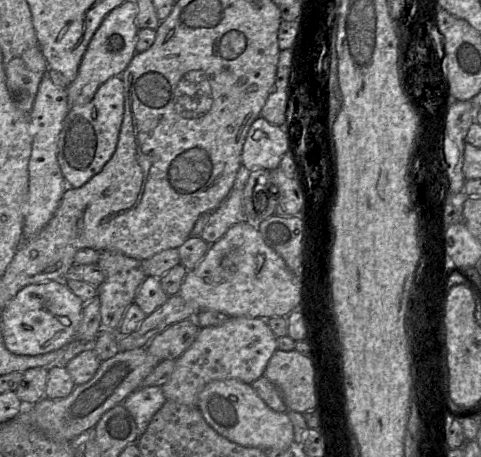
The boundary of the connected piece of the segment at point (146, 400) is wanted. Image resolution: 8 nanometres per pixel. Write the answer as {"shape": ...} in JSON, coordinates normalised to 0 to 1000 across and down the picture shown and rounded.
{"shape":[[[293,845],[260,873],[256,884],[283,923],[287,961],[345,875],[335,845]]]}

